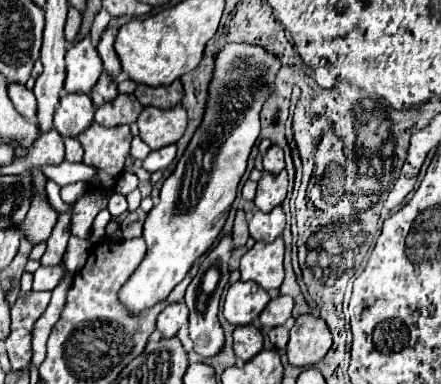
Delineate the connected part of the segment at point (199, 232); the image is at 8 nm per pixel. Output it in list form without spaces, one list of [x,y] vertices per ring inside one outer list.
[[[227,44],[219,52],[215,52],[215,68],[209,82],[209,98],[203,114],[203,122],[199,124],[199,130],[195,130],[187,150],[183,152],[181,160],[177,162],[173,174],[163,182],[161,188],[161,202],[153,206],[153,210],[147,214],[143,238],[147,242],[147,256],[141,262],[141,266],[135,270],[135,274],[127,280],[127,284],[119,290],[119,300],[133,312],[139,314],[157,302],[165,300],[169,292],[187,276],[193,262],[203,256],[217,240],[219,232],[223,230],[229,208],[235,200],[237,186],[247,170],[247,160],[251,154],[251,148],[255,146],[261,124],[259,124],[259,110],[263,108],[263,102],[267,100],[267,94],[275,90],[273,80],[281,70],[281,62],[277,56],[263,46],[255,44]]]

